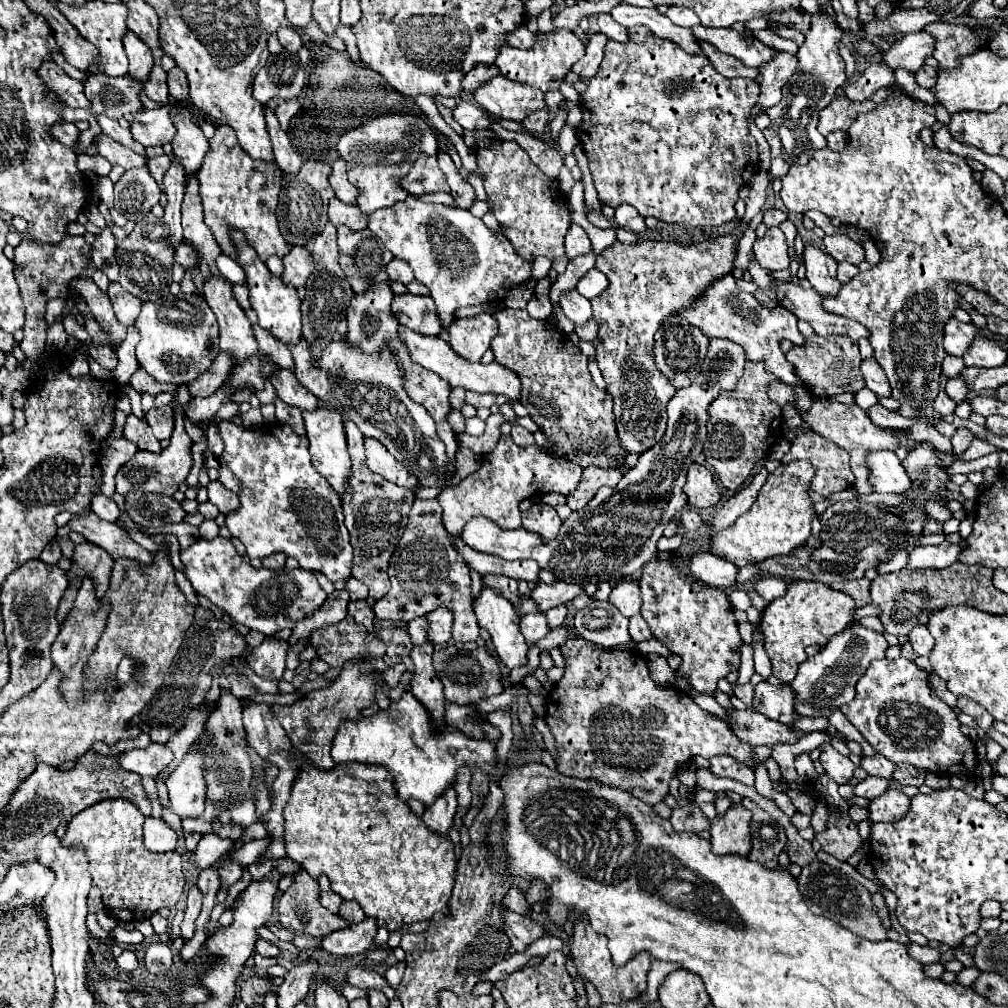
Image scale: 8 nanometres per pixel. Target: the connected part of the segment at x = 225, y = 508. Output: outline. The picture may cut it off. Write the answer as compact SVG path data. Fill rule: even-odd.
M220 481L208 483L208 501L214 503L220 509L220 513L224 513L224 515L238 507L238 495L228 491Z

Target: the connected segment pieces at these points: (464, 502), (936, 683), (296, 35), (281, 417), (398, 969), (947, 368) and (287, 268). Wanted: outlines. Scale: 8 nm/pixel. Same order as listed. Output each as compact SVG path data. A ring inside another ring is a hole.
M502 435L494 451L484 455L484 463L478 471L462 479L460 485L444 489L438 495L438 503L444 511L444 527L450 535L460 535L466 521L470 521L472 517L486 517L502 529L516 529L522 525L521 511L518 509L518 503L522 499L548 491L568 495L576 489L580 477L582 467L578 467L578 463L554 457L538 445L518 447L510 437Z
M934 672L928 673L928 682L933 691L951 708L957 704L957 697L948 690L946 682Z
M282 25L282 27L276 31L276 35L278 35L280 45L282 45L286 51L290 51L290 53L296 53L296 51L302 47L302 33L296 31L296 29L292 29L292 27L288 27L288 25Z
M276 399L274 405L276 405L276 419L280 423L288 423L298 435L306 435L302 415L300 415L300 411L296 407L290 407L288 403L282 403L280 399Z
M398 961L398 963L394 963L394 965L384 973L384 977L388 979L390 985L398 987L400 981L402 981L402 977L404 977L404 969L406 969L406 963L404 963L404 961Z
M946 355L946 359L944 359L944 377L948 377L948 379L952 379L952 377L956 377L956 375L960 375L962 373L962 367L964 367L964 361L962 361L962 357L954 357L954 355Z
M294 245L290 249L290 253L286 257L282 257L282 263L284 263L282 281L286 285L294 285L294 287L306 285L306 279L308 279L308 275L314 269L312 255L310 255L310 251L306 247Z

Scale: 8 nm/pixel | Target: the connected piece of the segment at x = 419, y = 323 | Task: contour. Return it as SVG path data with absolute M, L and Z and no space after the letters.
M408 291L402 295L394 295L392 311L404 327L422 335L440 335L440 321L432 297L412 295Z

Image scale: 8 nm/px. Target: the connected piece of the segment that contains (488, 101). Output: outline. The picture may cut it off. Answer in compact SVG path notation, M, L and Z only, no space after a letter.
M500 75L490 79L490 83L482 83L482 87L474 89L472 95L480 107L500 119L524 121L530 113L546 109L544 93L538 91L538 87L514 83Z

